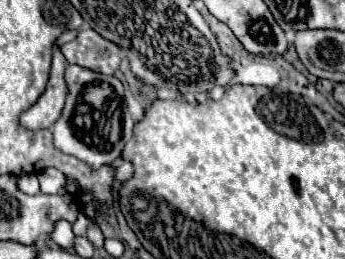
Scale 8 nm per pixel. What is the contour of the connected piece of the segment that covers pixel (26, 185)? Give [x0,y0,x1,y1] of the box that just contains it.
[18,174,38,194]

